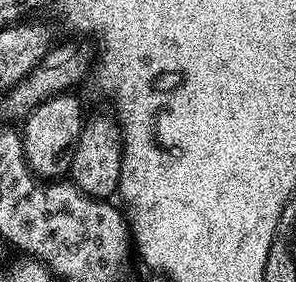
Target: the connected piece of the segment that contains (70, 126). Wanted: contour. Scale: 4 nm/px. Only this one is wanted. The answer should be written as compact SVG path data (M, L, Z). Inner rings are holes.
M69 92L50 97L40 107L27 115L21 126L24 155L30 169L42 179L62 179L69 174L72 155L76 155L76 143L80 143L80 131L84 124L82 105Z

